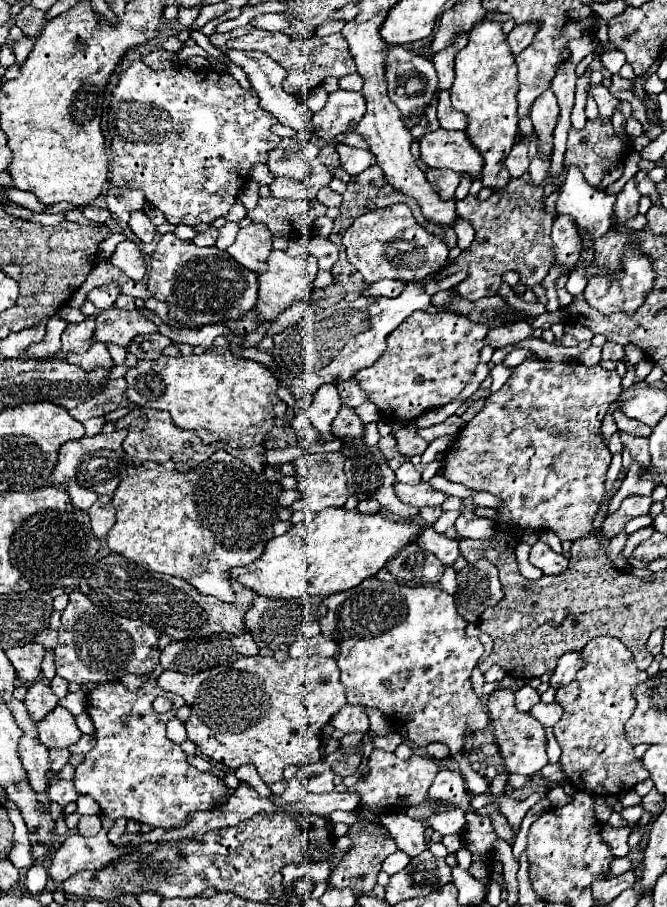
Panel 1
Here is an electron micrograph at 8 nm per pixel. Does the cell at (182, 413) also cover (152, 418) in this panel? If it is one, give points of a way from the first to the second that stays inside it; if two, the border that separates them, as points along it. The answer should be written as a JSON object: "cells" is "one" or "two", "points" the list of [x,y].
{"cells":"two","points":[[131,405],[169,411],[173,418],[173,423],[177,427],[196,431],[196,434],[203,440],[203,443],[222,442]]}

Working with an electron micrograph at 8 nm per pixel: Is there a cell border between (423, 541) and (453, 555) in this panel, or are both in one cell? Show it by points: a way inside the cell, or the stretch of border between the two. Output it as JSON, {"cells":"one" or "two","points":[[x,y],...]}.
{"cells":"one","points":[[454,550]]}

